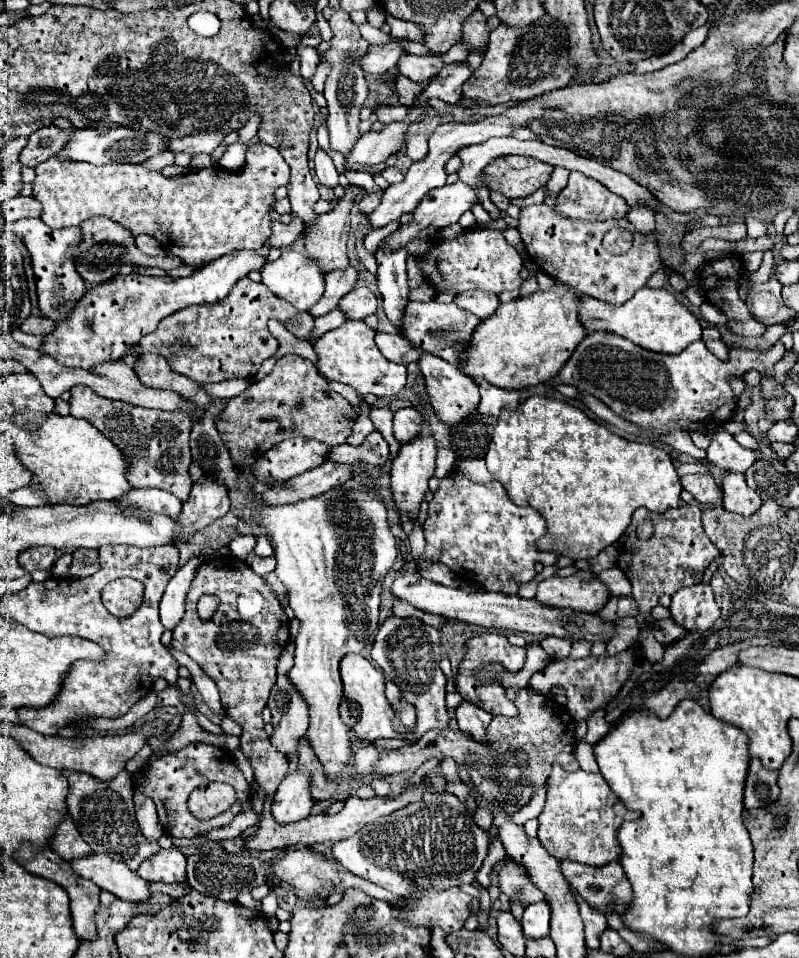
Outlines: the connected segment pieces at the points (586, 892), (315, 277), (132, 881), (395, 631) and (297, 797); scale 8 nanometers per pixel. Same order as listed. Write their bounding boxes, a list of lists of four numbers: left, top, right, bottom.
[[562,861,632,917],[260,249,324,311],[72,855,150,901],[372,617,450,742],[272,771,314,823]]

